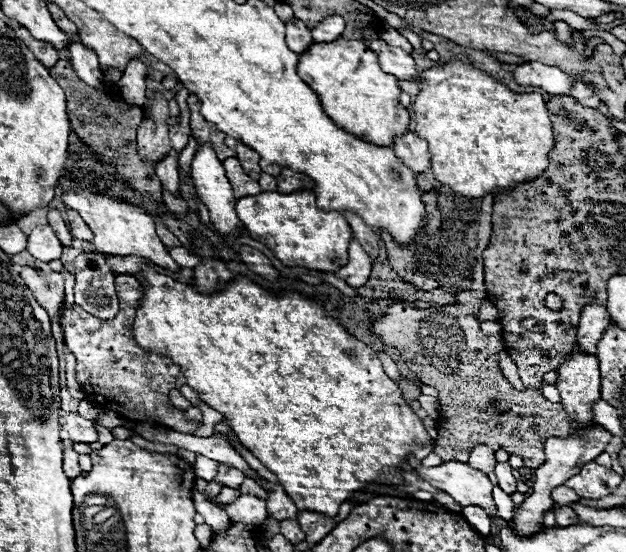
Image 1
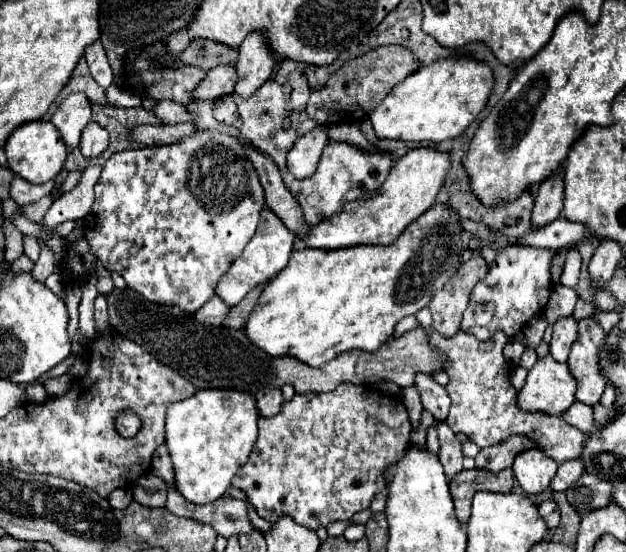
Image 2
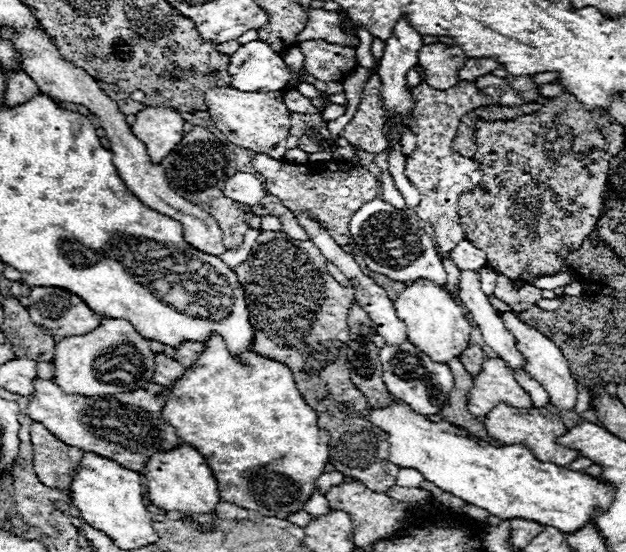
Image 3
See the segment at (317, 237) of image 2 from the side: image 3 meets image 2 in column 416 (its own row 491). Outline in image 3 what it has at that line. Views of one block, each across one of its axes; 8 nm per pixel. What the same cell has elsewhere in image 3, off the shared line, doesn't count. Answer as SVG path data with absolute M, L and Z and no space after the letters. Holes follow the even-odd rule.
M184 442L172 450L156 452L154 456L150 456L144 466L144 478L146 478L148 496L152 504L156 504L162 510L184 512L186 516L196 520L200 514L212 516L214 506L220 502L218 484L214 484L214 476L208 464L202 460L202 456L192 446Z

